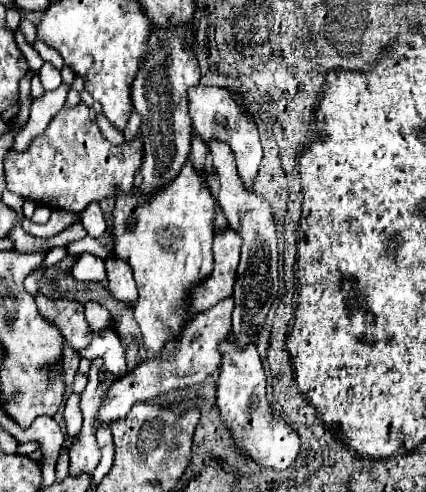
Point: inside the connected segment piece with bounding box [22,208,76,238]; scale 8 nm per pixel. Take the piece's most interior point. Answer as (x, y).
(60, 219)

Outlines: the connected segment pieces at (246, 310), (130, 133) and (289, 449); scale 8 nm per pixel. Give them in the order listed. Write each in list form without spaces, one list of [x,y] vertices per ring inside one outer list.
[[[212,138],[210,150],[214,154],[214,168],[220,178],[220,192],[218,192],[218,204],[222,206],[228,226],[242,236],[242,258],[236,272],[236,284],[234,284],[234,314],[232,314],[232,334],[234,338],[244,344],[248,340],[254,340],[260,334],[262,322],[278,298],[278,248],[276,248],[276,220],[272,206],[262,194],[256,194],[252,188],[246,188],[240,180],[236,158],[232,148],[226,142],[220,142],[218,138]]]
[[[132,108],[130,120],[128,120],[126,128],[124,128],[124,138],[126,138],[126,140],[132,140],[132,138],[138,134],[138,130],[140,130],[140,116],[138,116],[138,112]]]
[[[230,336],[224,342],[220,342],[220,354],[222,364],[220,364],[216,404],[222,412],[224,424],[232,430],[238,448],[244,450],[252,460],[268,468],[274,470],[288,468],[300,452],[300,440],[298,434],[292,432],[284,422],[278,422],[270,416],[270,406],[266,400],[266,374],[262,368],[260,354],[256,350],[256,342],[240,346]]]

